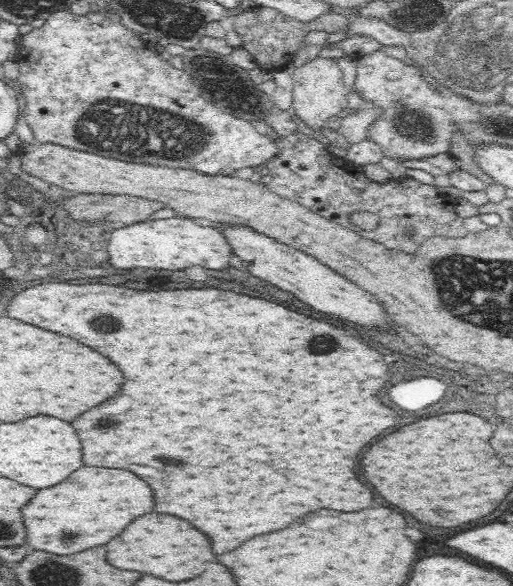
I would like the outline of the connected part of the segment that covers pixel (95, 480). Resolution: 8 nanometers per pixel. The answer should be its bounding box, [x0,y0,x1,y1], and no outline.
[20,468,152,556]

